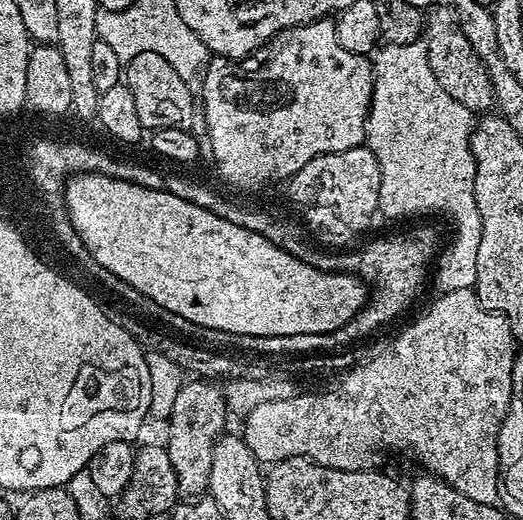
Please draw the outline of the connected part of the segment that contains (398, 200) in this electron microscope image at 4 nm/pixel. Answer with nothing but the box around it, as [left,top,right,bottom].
[365,41,482,293]

